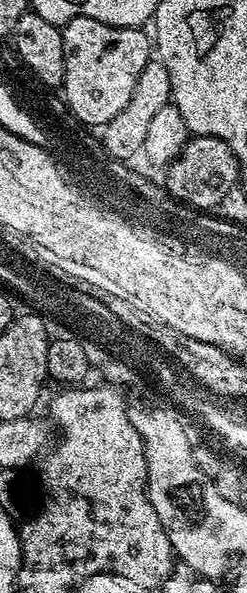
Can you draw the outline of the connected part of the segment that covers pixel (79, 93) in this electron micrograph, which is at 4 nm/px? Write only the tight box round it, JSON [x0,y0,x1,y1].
[61,18,153,128]

